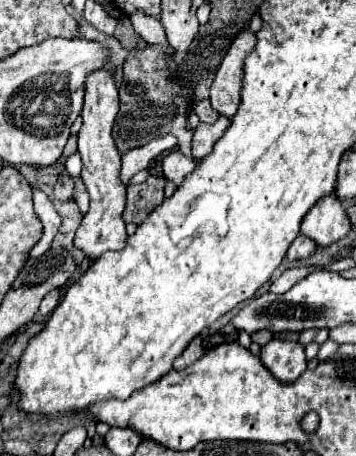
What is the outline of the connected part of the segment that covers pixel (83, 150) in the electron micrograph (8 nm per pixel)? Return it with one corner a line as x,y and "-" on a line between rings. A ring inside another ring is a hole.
106,68
90,72
84,84
82,128
78,132
78,152
82,156
82,182
90,194
90,210
82,218
76,232
76,246
96,260
106,250
122,250
126,246
126,224
122,210
126,206
126,188
120,182
120,152
112,140
112,124
118,112
118,86
114,74

